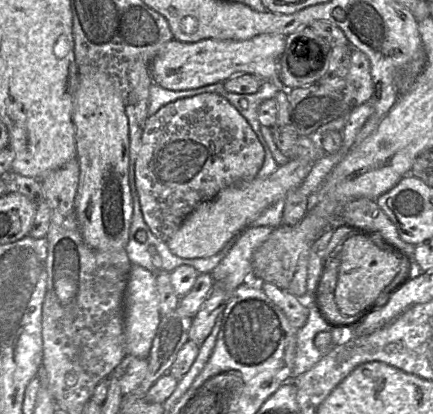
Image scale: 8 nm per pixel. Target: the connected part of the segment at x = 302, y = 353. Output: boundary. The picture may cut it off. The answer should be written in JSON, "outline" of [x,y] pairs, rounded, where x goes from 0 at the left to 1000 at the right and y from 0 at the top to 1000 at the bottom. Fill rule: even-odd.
{"outline":[[[716,725],[704,727],[714,742],[714,763],[700,790],[686,804],[686,855],[679,882],[677,915],[716,894],[751,857],[767,848],[781,831],[790,829],[801,802],[764,792],[739,766]],[[739,802],[758,802],[764,809],[762,833],[737,848],[725,829],[730,809]]]}

